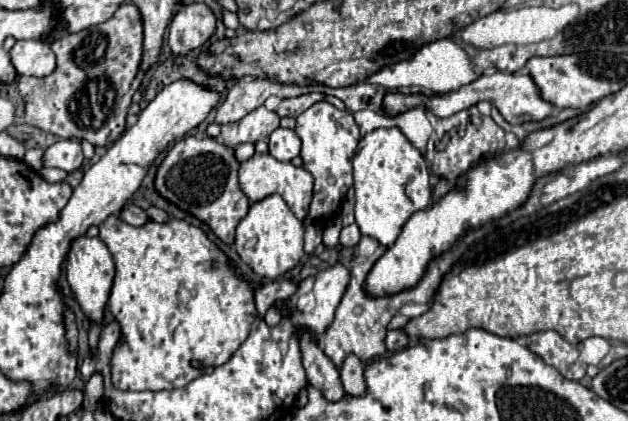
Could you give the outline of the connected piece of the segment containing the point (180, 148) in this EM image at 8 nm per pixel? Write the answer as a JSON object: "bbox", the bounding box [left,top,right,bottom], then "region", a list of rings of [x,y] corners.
{"bbox":[156,137,250,245],"region":[[[186,137],[182,141],[178,141],[166,155],[166,159],[162,161],[158,173],[156,173],[156,191],[166,197],[168,201],[176,203],[180,209],[192,213],[194,217],[198,217],[200,221],[208,223],[210,229],[228,245],[234,243],[234,229],[238,225],[240,219],[246,217],[248,213],[248,207],[250,207],[250,201],[248,197],[242,193],[240,189],[240,183],[238,183],[238,169],[240,169],[240,163],[236,161],[234,157],[234,149],[228,147],[228,145],[222,145],[218,143],[214,137]]]}

